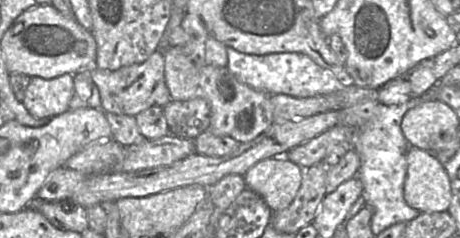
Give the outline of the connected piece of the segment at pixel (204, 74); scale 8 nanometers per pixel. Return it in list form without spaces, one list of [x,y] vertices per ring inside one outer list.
[[[169,47],[164,51],[165,81],[171,100],[187,101],[205,99],[210,106],[208,131],[219,136],[229,136],[240,144],[250,142],[266,131],[273,123],[270,95],[239,82],[227,67],[212,65],[198,67],[184,53]]]

